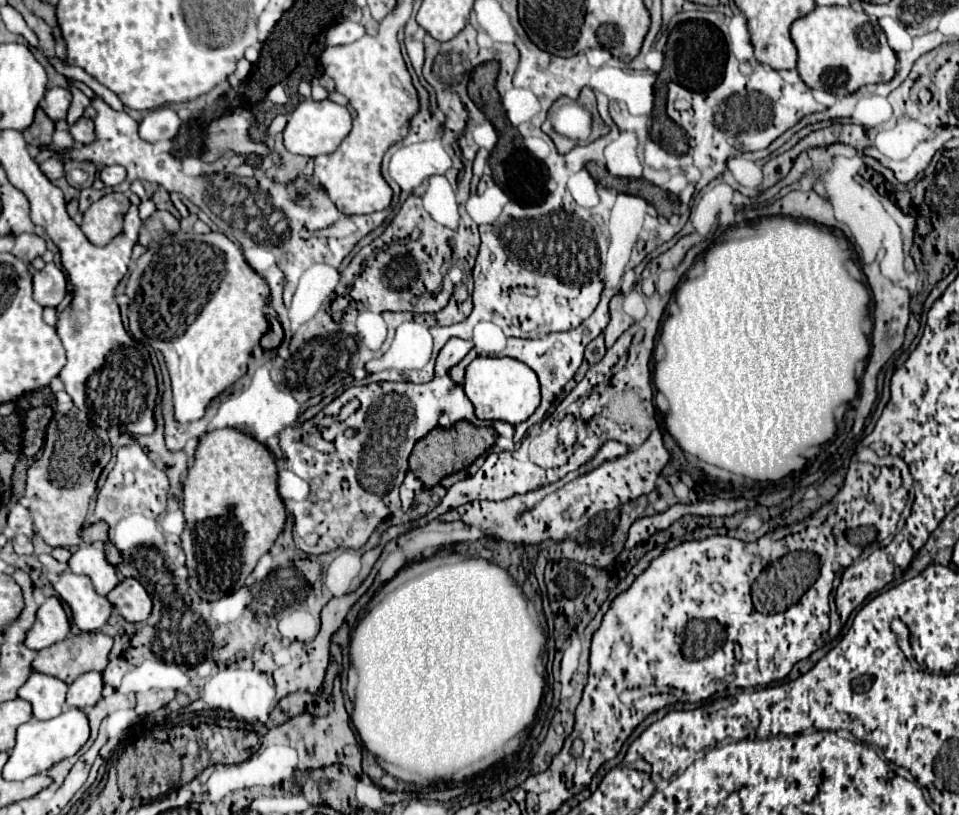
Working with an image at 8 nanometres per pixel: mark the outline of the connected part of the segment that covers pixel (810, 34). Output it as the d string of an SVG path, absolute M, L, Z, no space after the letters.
M816 7L790 27L798 49L798 73L810 89L848 95L862 85L890 81L896 75L896 55L878 21L852 7Z

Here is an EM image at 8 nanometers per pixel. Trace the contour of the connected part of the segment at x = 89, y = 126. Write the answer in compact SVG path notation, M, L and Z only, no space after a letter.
M78 119L72 127L70 127L70 137L74 139L74 141L78 141L78 143L82 143L82 145L86 145L88 141L92 141L92 137L94 137L94 123L92 123L92 119Z

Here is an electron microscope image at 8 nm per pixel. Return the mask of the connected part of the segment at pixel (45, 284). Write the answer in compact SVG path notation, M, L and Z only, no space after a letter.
M46 263L44 269L34 273L34 299L46 305L58 305L66 295L66 275L54 263Z

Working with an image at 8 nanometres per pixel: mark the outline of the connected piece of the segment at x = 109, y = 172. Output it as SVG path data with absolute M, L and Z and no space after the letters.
M110 165L100 171L100 179L106 187L116 187L126 179L126 169L120 165Z

